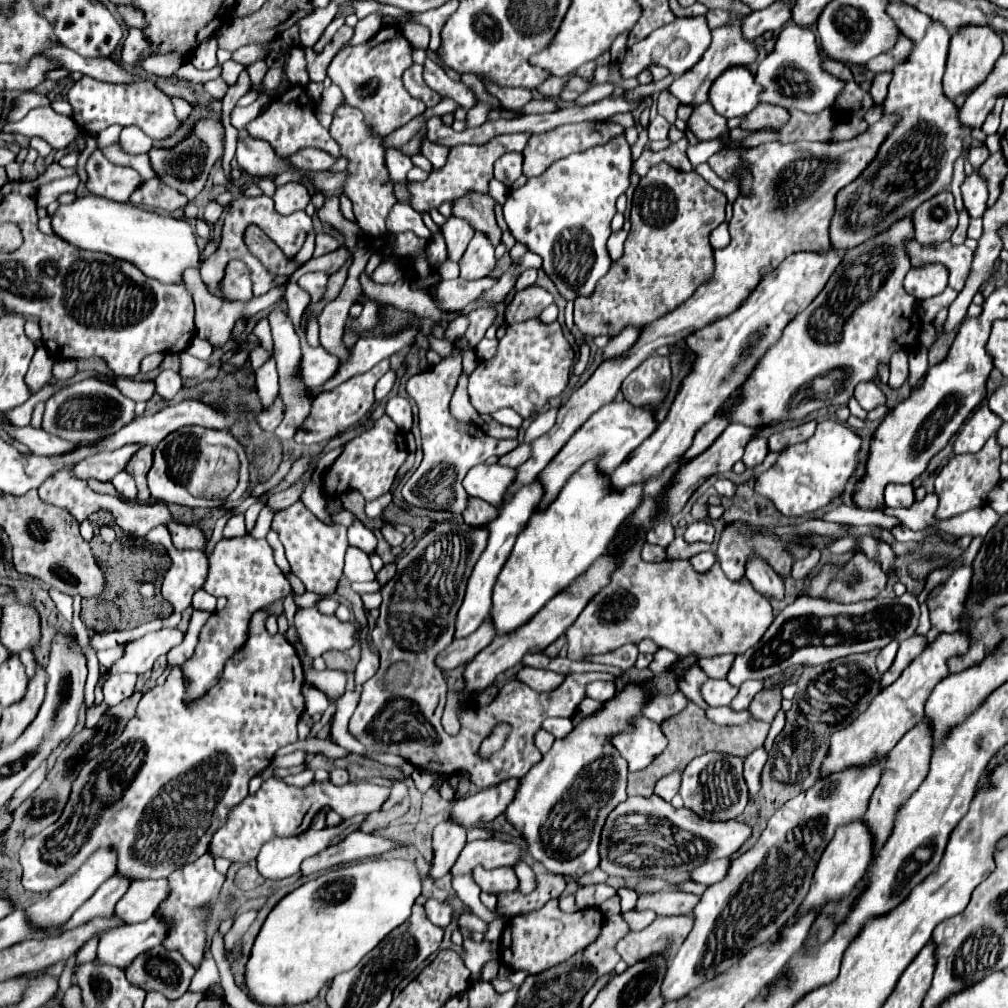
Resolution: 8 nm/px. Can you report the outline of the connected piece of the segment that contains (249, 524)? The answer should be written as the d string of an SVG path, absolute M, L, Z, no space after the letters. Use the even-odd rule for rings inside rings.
M254 503L254 505L252 505L252 507L248 507L248 511L244 513L245 525L249 533L255 526L258 513L260 513L260 509L262 509L262 507L264 507L264 503Z

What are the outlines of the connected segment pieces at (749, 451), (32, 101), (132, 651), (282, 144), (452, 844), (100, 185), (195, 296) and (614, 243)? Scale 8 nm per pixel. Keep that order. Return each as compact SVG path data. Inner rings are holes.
M756 437L752 439L746 449L744 449L744 457L742 457L742 463L746 467L756 467L764 461L764 457L768 455L768 449L766 449L766 439L764 437Z
M34 91L20 93L20 97L14 101L14 105L10 109L8 119L10 121L20 121L20 119L24 119L28 115L30 109L36 109L36 107L42 107L42 105L50 105L50 101L48 101L46 95L38 95Z
M164 629L156 633L148 633L142 639L128 643L124 657L114 665L112 675L120 669L132 671L132 673L146 673L152 669L154 661L160 655L166 655L172 647L180 645L184 639L184 633L180 629Z
M294 85L286 93L278 95L276 99L272 99L272 103L254 121L250 121L246 125L246 131L252 137L268 141L272 145L272 149L280 157L288 157L290 153L296 153L302 147L316 147L316 149L326 151L332 157L340 157L338 143L334 143L330 133L328 133L328 129L324 129L320 125L320 121L314 115L314 107L312 105L316 105L316 103L306 95L306 91L300 85Z
M442 821L434 827L434 861L432 861L432 877L438 879L446 875L456 863L460 851L466 845L466 827Z
M96 149L86 161L86 189L92 195L108 197L112 201L128 201L130 195L144 183L138 171L110 163L100 149Z
M192 267L192 269L186 269L182 273L182 285L186 287L186 291L192 295L192 301L194 301L194 307L196 307L196 315L194 315L194 323L196 323L196 335L202 337L202 339L208 339L214 347L220 347L224 345L228 339L230 339L230 329L234 327L234 321L238 321L242 315L256 315L258 311L262 309L268 309L270 305L274 305L284 289L272 289L270 293L262 295L262 297L254 297L252 301L248 303L238 303L238 301L222 301L214 295L208 293L206 286L204 285L199 269Z
M622 229L622 231L612 233L612 237L606 241L606 249L608 249L608 253L610 253L610 259L612 259L612 261L616 261L616 259L620 259L620 257L622 257L622 249L624 249L626 235L628 235L628 233Z

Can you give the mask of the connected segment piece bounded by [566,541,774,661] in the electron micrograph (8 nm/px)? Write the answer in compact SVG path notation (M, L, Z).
M638 541L638 545L634 545L634 549L630 549L630 553L626 553L626 561L622 561L622 565L618 567L618 573L614 573L614 577L610 579L610 585L600 593L600 597L594 597L594 601L590 601L590 605L586 605L586 609L580 613L580 617L570 625L570 629L566 631L566 637L568 637L568 659L582 659L586 655L600 655L600 653L608 653L608 651L614 651L626 643L634 643L638 645L642 639L652 639L658 647L664 647L664 649L670 649L674 653L680 653L680 655L694 655L694 657L714 657L714 655L722 655L722 653L732 653L732 655L738 655L738 653L744 653L746 649L750 649L750 645L756 645L758 639L762 637L762 633L766 633L766 629L770 627L774 615L772 615L772 607L770 607L770 601L764 599L760 593L756 593L756 589L750 585L750 581L742 579L742 581L730 581L722 569L718 567L718 563L714 565L714 569L710 573L694 573L692 565L688 559L666 559L662 563L644 563L640 559L640 549L642 549L644 541Z

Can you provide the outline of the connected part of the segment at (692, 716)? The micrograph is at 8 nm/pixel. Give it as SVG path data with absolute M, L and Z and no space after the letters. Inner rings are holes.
M688 701L686 709L682 709L678 715L668 717L666 721L662 721L662 733L666 733L668 739L668 747L642 771L638 773L630 773L628 775L628 795L642 795L642 797L650 797L654 791L654 785L658 779L662 779L664 775L670 775L674 771L684 771L686 765L694 759L700 757L708 751L718 751L718 753L726 753L726 755L736 755L736 757L746 757L750 751L754 751L756 747L764 745L764 739L768 735L770 725L762 723L762 721L750 721L744 725L734 725L734 727L720 727L712 721L708 721L704 717L704 711L694 705L692 701Z

